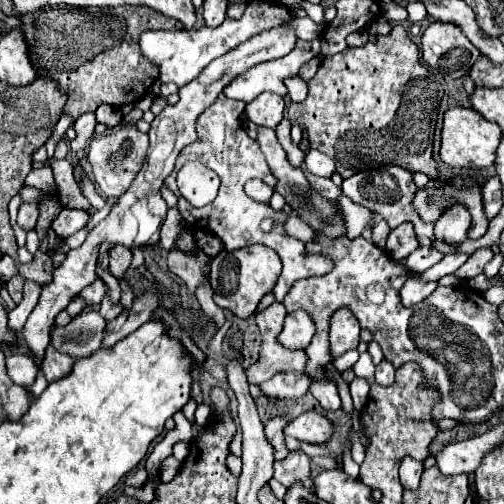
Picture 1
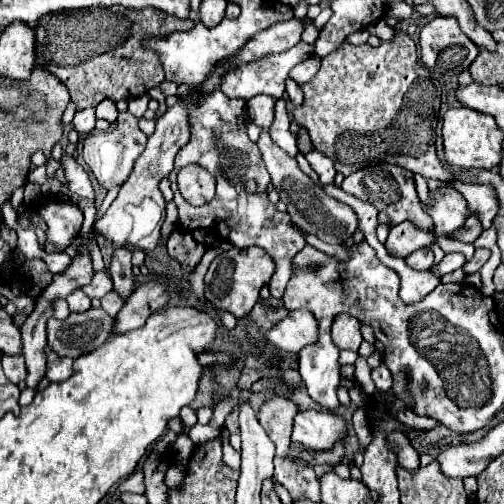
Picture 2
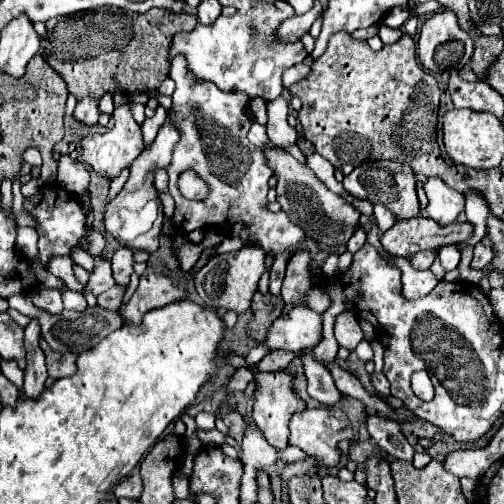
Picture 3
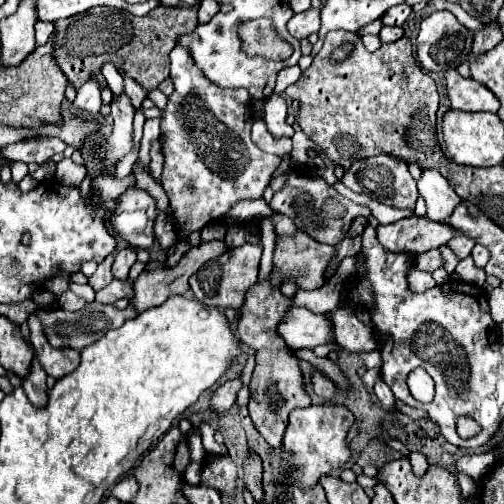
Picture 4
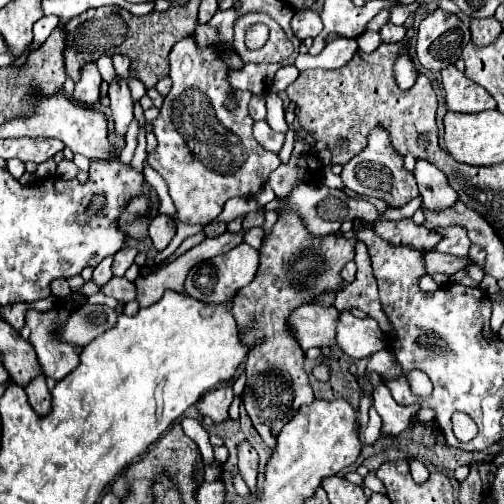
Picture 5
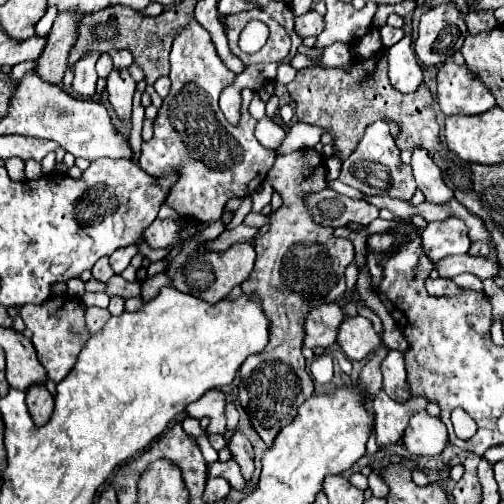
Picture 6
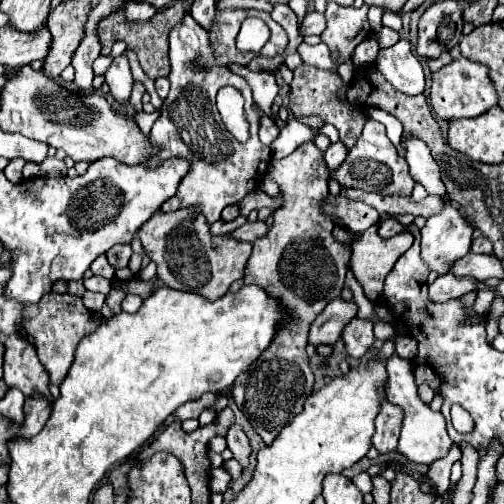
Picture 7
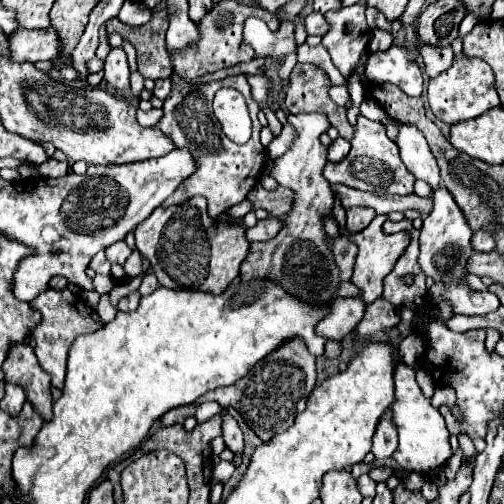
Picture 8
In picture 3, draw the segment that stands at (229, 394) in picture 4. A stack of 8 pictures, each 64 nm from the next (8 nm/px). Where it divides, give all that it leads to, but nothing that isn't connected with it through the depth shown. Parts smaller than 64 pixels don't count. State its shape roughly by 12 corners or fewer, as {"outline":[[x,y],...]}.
{"outline":[[236,370],[226,390],[244,392],[254,380],[252,370]]}

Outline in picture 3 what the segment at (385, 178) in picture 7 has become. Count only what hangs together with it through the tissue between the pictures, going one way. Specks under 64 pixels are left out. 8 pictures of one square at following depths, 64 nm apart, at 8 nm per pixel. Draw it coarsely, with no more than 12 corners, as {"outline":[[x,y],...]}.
{"outline":[[394,160],[360,164],[344,190],[386,206],[422,218],[416,178]]}

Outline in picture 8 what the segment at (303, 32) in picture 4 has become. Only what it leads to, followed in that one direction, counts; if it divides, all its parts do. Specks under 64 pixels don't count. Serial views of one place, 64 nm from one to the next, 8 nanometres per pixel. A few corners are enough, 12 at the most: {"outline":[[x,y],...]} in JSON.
{"outline":[[322,14],[306,16],[306,32],[324,36],[328,22]]}

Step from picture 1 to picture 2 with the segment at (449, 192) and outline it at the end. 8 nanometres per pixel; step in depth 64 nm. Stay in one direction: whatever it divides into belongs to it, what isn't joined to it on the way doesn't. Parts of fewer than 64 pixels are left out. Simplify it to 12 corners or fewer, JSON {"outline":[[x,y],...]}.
{"outline":[[476,214],[458,232],[462,242],[476,240],[482,234],[482,222]]}

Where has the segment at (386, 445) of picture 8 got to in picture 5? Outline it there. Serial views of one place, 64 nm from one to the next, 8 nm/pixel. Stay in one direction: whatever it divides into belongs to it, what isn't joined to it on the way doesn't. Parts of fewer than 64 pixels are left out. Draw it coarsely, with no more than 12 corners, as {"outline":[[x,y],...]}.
{"outline":[[386,384],[374,390],[384,434],[400,434],[420,406],[400,406]]}

